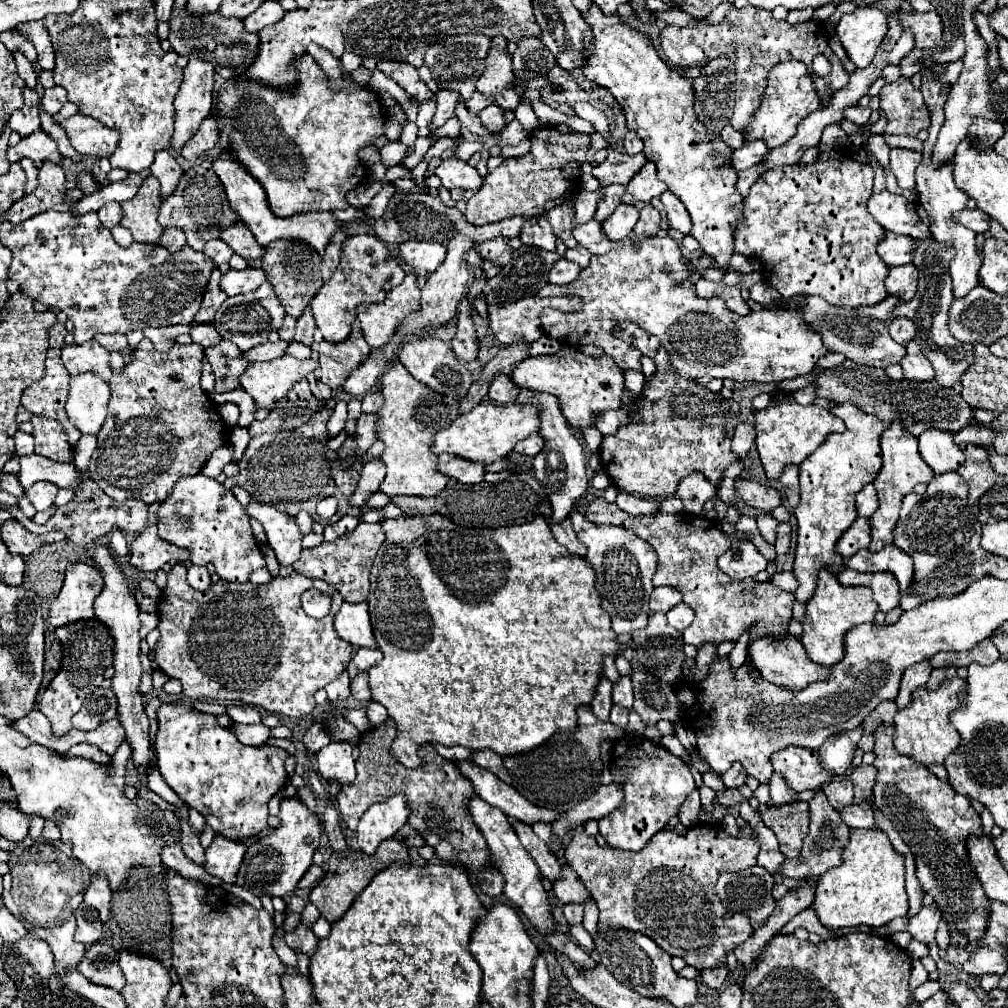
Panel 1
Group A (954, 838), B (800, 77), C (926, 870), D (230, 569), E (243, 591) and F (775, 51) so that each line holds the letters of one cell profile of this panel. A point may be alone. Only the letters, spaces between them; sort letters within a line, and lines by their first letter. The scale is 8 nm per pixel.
A C
B
D
E
F

